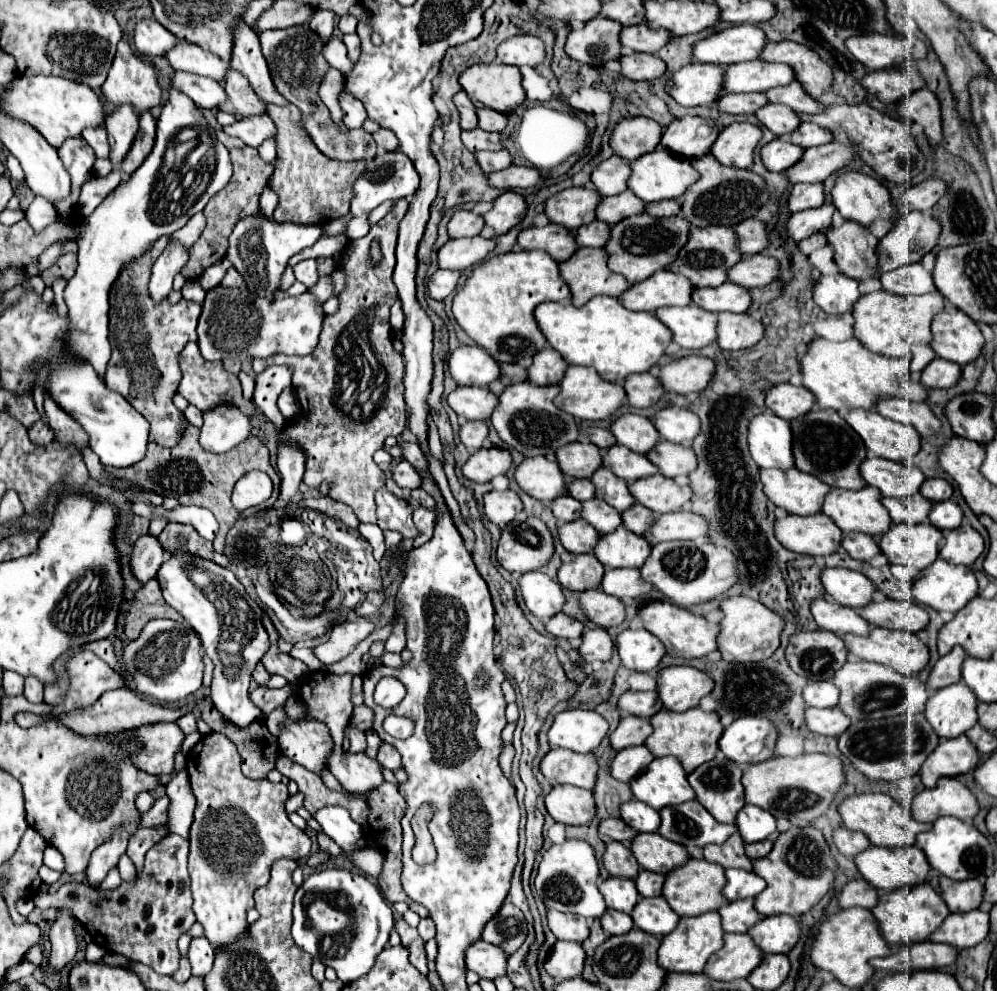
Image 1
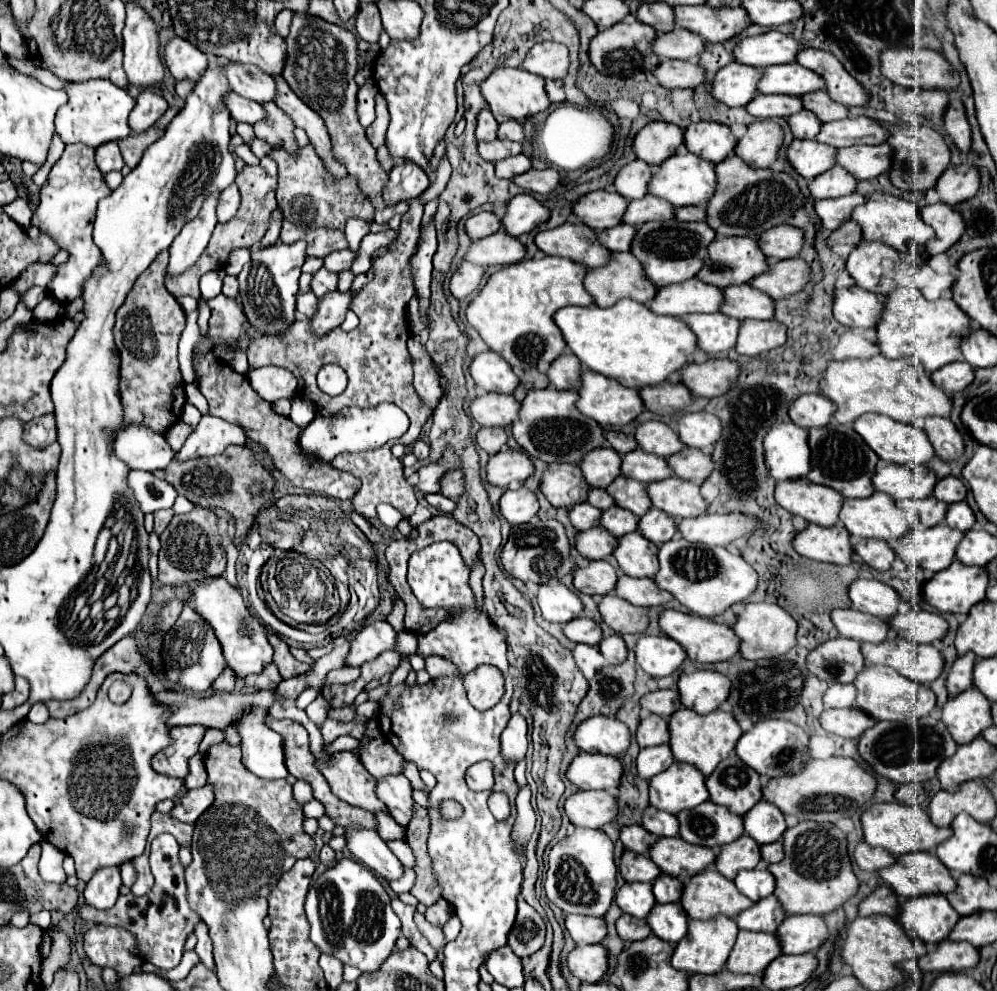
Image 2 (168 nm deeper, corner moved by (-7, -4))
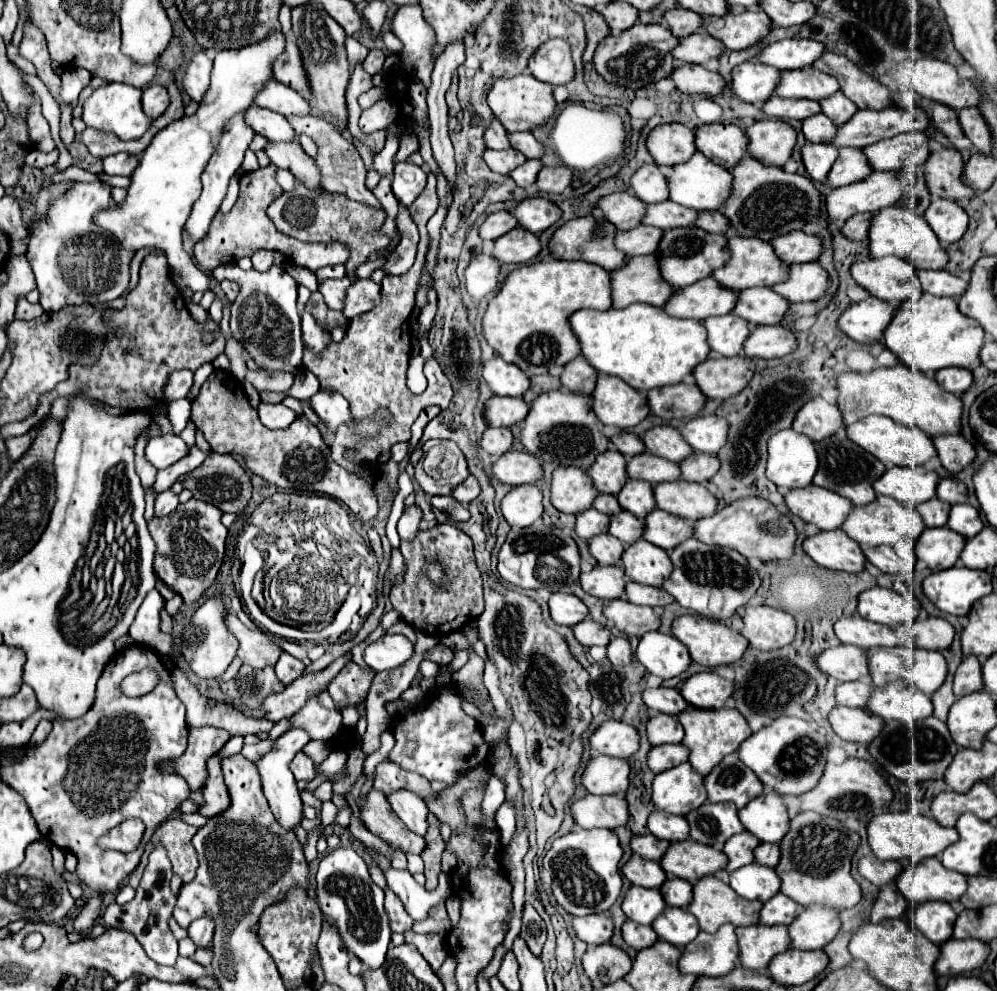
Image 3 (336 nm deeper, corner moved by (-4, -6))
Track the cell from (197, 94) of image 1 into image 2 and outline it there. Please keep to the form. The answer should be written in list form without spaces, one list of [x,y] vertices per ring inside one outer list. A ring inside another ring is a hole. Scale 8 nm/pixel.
[[[240,94],[226,96],[226,106],[236,122],[254,124],[254,122],[260,122],[262,118],[266,118],[266,110],[262,108],[262,104],[258,104],[254,100],[246,100]]]

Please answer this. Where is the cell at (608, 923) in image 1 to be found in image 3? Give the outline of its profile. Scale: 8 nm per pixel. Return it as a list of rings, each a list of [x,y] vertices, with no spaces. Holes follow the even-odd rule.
[[[625,920],[621,930],[623,930],[623,940],[635,950],[643,950],[645,946],[651,946],[657,942],[655,930],[651,926],[641,926],[641,924],[635,924],[633,920]]]

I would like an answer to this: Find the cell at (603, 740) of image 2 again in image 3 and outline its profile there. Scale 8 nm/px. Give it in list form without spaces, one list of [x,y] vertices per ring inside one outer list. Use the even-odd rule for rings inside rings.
[[[607,720],[589,736],[589,746],[605,756],[629,758],[639,750],[639,734],[621,720]]]

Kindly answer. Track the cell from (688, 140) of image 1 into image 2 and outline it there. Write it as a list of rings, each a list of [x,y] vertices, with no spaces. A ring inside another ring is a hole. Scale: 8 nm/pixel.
[[[696,122],[690,124],[686,128],[686,148],[708,160],[708,162],[722,162],[724,158],[730,156],[730,152],[734,152],[736,148],[736,138],[732,136],[730,128],[726,124],[718,124],[718,122]]]

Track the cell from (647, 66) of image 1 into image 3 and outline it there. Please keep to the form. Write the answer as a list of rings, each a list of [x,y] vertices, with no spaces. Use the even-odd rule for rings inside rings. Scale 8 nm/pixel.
[[[681,62],[675,64],[671,80],[675,82],[677,90],[699,96],[715,96],[725,86],[725,80],[717,72],[709,72],[697,64],[681,64]]]

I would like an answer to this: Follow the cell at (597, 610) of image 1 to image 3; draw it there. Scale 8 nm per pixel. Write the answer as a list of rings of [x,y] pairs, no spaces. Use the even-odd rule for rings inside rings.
[[[623,598],[609,600],[603,608],[603,614],[619,632],[629,638],[641,638],[643,634],[659,628],[659,616],[653,612],[651,606],[633,606]]]

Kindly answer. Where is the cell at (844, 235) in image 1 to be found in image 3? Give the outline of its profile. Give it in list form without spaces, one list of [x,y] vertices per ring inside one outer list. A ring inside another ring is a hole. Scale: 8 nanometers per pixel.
[[[865,258],[851,266],[853,280],[863,286],[871,296],[885,302],[903,302],[913,292],[917,300],[921,296],[921,286],[915,270],[903,258]]]

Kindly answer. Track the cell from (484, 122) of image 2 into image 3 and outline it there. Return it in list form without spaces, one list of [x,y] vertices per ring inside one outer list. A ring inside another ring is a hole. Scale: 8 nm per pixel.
[[[493,118],[493,120],[491,120],[491,124],[487,126],[483,140],[485,140],[485,146],[487,146],[487,148],[493,148],[493,150],[509,148],[507,132],[505,132],[505,128],[501,126],[501,122],[499,122],[497,118]]]

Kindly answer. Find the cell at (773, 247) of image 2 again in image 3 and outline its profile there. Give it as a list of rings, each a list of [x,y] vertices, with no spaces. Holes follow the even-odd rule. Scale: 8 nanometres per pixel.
[[[801,230],[777,236],[773,242],[773,250],[785,264],[795,262],[813,262],[821,254],[821,240],[817,236],[807,236]]]

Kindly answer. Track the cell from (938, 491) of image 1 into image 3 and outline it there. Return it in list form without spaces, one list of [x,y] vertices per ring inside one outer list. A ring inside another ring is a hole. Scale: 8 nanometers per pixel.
[[[943,478],[937,484],[937,498],[947,502],[947,504],[959,504],[959,502],[967,502],[967,488],[963,482],[959,482],[957,478]]]

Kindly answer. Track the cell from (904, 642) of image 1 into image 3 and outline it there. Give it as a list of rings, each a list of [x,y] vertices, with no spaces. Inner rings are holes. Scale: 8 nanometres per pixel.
[[[895,646],[895,648],[869,648],[867,652],[867,662],[869,662],[869,672],[873,678],[873,684],[885,684],[887,680],[897,680],[901,678],[907,686],[919,688],[923,694],[931,696],[945,680],[947,676],[947,662],[945,656],[937,650],[923,650],[923,648],[905,648],[905,646]]]

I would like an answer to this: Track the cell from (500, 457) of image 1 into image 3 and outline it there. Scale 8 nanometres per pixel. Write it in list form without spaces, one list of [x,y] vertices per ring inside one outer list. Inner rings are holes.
[[[509,450],[493,462],[493,474],[509,486],[533,484],[541,478],[541,464],[527,452]]]

